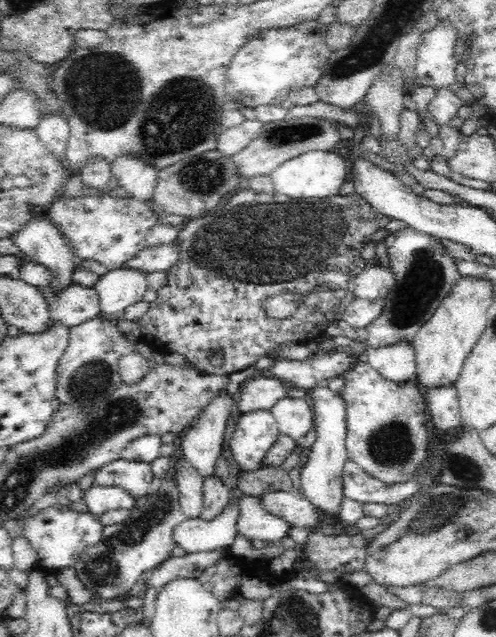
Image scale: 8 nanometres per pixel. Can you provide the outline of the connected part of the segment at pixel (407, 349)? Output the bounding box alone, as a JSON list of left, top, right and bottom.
[364,342,416,383]

